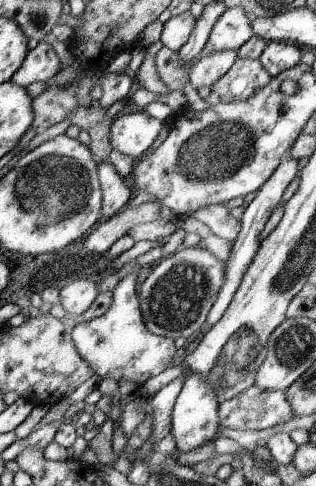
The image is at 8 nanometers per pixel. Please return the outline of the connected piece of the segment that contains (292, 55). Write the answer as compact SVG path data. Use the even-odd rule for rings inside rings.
M266 42L265 49L261 51L258 60L270 77L299 64L299 48L283 42Z

